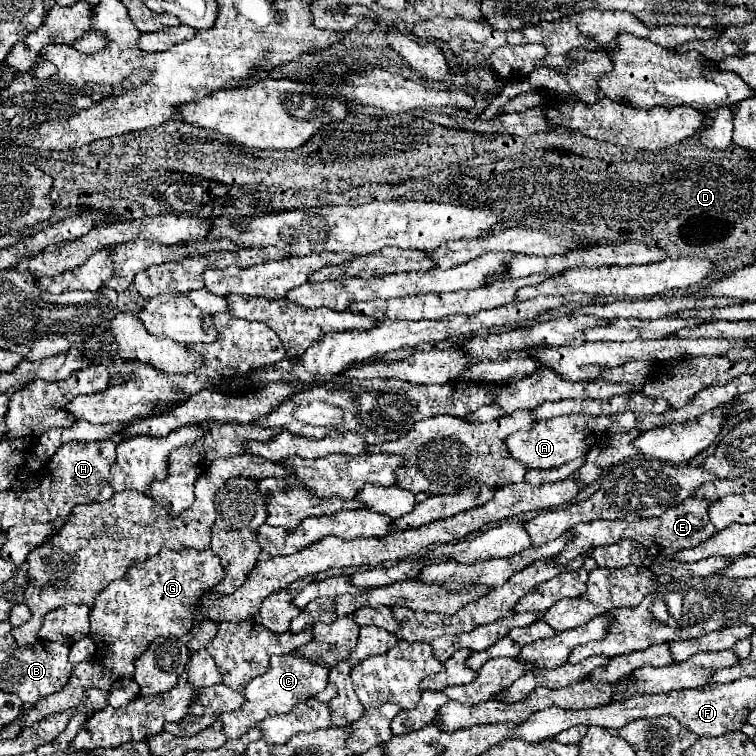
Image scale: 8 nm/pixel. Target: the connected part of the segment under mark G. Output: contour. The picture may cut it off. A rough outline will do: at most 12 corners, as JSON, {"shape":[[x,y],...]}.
{"shape":[[163,549],[95,597],[93,661],[133,677],[183,637],[219,557]]}

